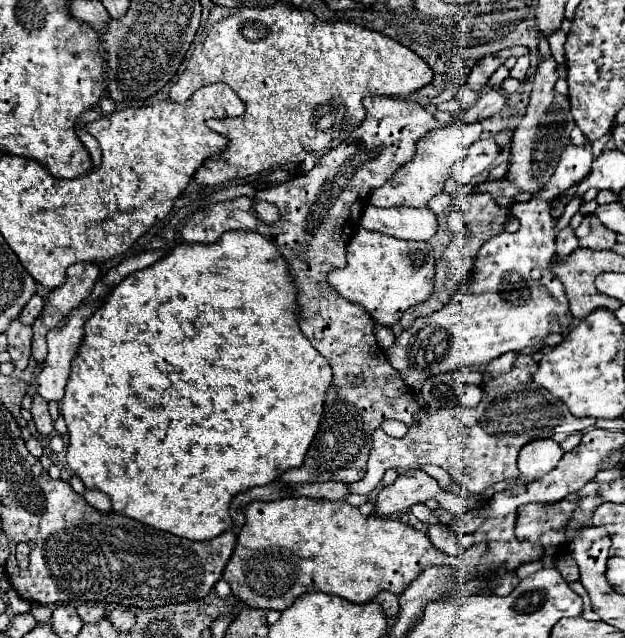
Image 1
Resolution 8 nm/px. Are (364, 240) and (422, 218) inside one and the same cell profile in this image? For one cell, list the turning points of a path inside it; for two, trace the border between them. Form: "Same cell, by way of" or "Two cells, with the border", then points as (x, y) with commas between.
Two cells, with the border (360, 228), (365, 228), (369, 231), (376, 231), (377, 233), (382, 233), (391, 237), (396, 237), (400, 240), (415, 240), (429, 242)

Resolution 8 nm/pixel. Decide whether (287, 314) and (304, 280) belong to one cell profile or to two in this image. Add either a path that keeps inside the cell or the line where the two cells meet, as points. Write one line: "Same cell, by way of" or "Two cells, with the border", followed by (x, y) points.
Two cells, with the border (279, 250), (283, 259), (287, 262), (288, 268), (290, 268), (290, 276), (296, 287), (299, 327), (313, 345)

